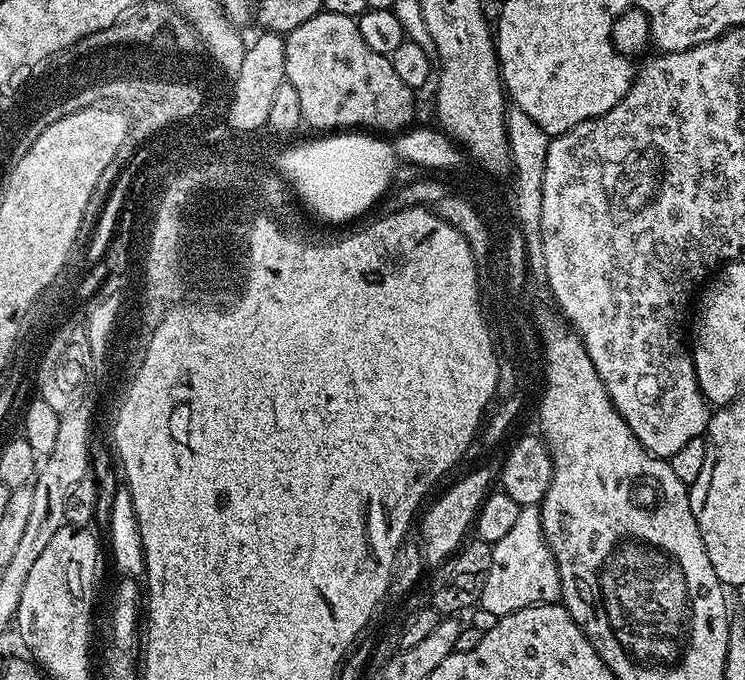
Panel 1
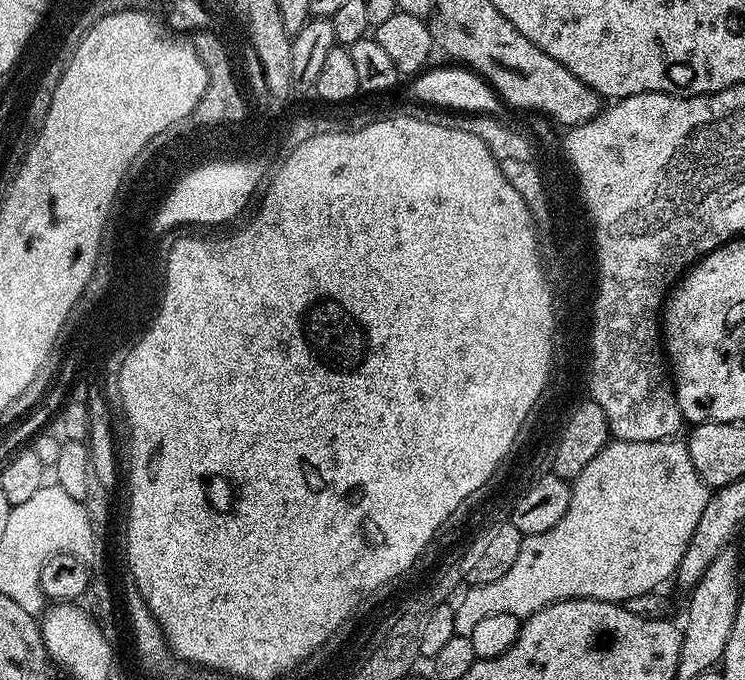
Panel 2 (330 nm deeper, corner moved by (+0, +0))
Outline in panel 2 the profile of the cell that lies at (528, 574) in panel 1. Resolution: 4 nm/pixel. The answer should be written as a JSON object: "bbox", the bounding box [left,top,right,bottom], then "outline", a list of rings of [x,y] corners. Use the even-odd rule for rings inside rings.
{"bbox":[450,438,710,636],"outline":[[[673,438],[659,440],[658,442],[626,442],[613,439],[605,444],[596,457],[586,465],[586,470],[578,474],[570,484],[570,506],[566,506],[566,514],[562,514],[562,522],[550,530],[546,530],[537,536],[526,536],[522,542],[522,550],[518,550],[518,559],[514,566],[498,578],[496,584],[477,584],[469,587],[468,593],[456,604],[456,613],[450,616],[452,631],[457,636],[471,636],[474,626],[487,618],[489,614],[514,614],[521,618],[532,616],[538,610],[542,610],[551,604],[557,604],[559,600],[611,600],[613,602],[627,602],[630,598],[638,598],[638,594],[655,592],[667,580],[671,581],[676,575],[678,566],[682,562],[682,556],[686,554],[686,546],[690,546],[690,538],[694,538],[694,529],[698,527],[698,518],[702,518],[702,510],[706,510],[706,502],[710,495],[710,489],[704,483],[704,479],[694,470],[694,462],[690,462],[687,443],[683,439]]]}

